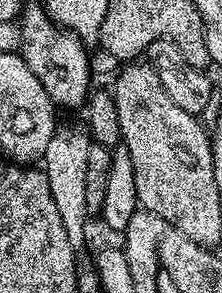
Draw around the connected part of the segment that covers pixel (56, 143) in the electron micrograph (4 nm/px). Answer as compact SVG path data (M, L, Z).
M63 123L58 124L53 135L49 139L46 155L43 158L43 170L49 179L50 191L53 201L60 212L62 226L65 227L69 237L70 246L76 253L82 252L87 241L87 204L85 203L85 182L88 170L89 147L92 144L90 130L86 124Z

